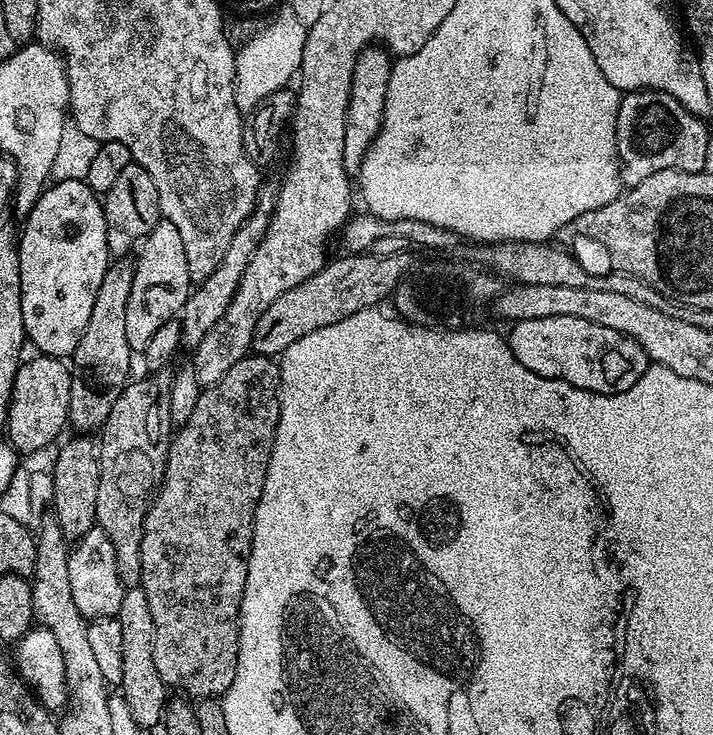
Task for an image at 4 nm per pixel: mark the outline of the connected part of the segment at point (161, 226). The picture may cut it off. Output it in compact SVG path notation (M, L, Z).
M160 218L139 245L139 252L140 257L134 260L132 270L130 302L126 302L126 342L136 354L143 353L158 326L183 309L194 288L190 266L186 266L186 250L174 222Z

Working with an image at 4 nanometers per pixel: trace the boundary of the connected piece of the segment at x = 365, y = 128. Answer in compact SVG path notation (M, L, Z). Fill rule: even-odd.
M369 46L356 54L354 74L350 78L350 102L346 110L346 138L344 139L344 169L359 173L364 155L378 134L386 106L386 90L394 60L387 48Z

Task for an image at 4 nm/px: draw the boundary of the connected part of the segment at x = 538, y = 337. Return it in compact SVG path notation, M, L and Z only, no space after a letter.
M551 316L537 320L518 320L506 332L506 339L514 358L526 366L526 370L534 370L534 374L542 374L542 378L565 380L587 392L611 394L630 390L638 378L649 366L647 354L638 342L634 342L626 334L618 330L610 330L610 326L598 326L598 322L586 322L586 318L570 318L569 316Z

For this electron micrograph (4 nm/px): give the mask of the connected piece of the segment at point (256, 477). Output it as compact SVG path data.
M249 354L244 356L217 384L205 388L199 393L197 405L185 425L177 427L168 445L168 457L164 467L164 479L160 481L144 514L144 533L142 534L142 570L139 587L146 594L146 602L150 602L150 618L154 618L154 666L158 666L158 674L165 685L181 688L183 695L197 701L223 697L230 686L236 669L238 658L238 642L240 641L240 603L246 586L248 559L252 549L252 527L254 514L258 506L258 498L262 498L262 486L266 482L266 470L272 453L272 439L276 436L276 427L280 417L280 366L273 357Z

